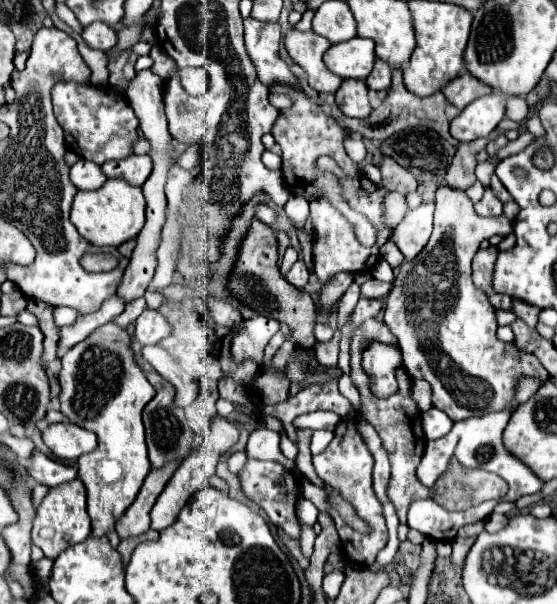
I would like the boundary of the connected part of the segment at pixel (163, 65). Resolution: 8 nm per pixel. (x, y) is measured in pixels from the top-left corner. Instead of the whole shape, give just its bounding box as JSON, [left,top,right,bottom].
[150,46,174,80]

